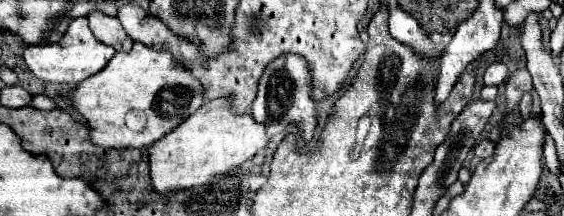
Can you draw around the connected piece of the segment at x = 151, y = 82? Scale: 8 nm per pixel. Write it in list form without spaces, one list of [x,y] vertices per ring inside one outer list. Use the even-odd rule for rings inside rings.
[[[138,41],[130,53],[116,53],[100,73],[70,89],[68,99],[90,127],[92,143],[104,149],[150,147],[204,103],[202,87],[190,71],[176,65],[168,51],[154,51]]]

